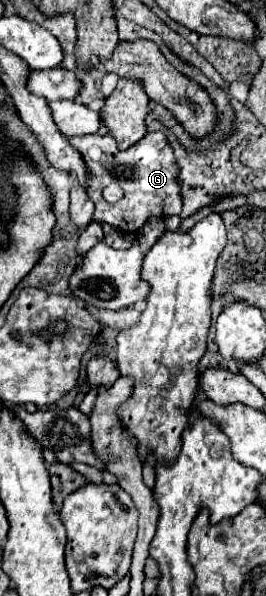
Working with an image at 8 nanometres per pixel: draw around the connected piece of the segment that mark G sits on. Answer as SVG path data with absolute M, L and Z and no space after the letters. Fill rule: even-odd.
M162 131L148 133L136 145L126 151L116 147L116 139L112 135L84 135L72 137L70 143L80 151L84 163L88 165L88 197L96 203L94 219L100 223L108 223L122 233L138 233L142 225L150 217L166 219L170 215L180 215L182 195L178 187L178 163L174 151ZM110 183L116 183L124 189L124 197L110 205L102 197L102 189Z

